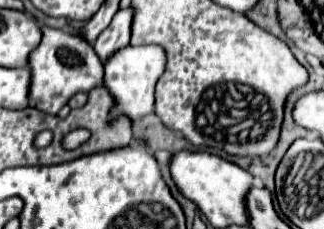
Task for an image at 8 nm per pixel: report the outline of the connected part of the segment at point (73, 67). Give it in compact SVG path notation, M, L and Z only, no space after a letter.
M43 25L41 35L41 43L29 55L29 105L43 113L55 115L63 105L67 105L71 95L79 91L87 93L91 87L103 83L103 65L99 63L99 57L89 43L63 29L51 29Z

